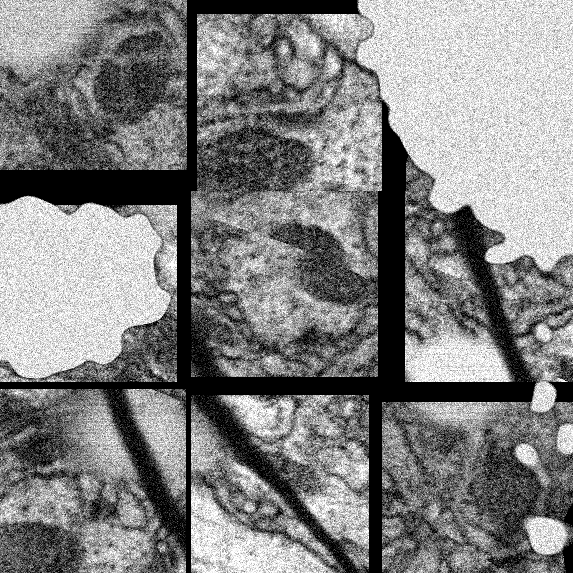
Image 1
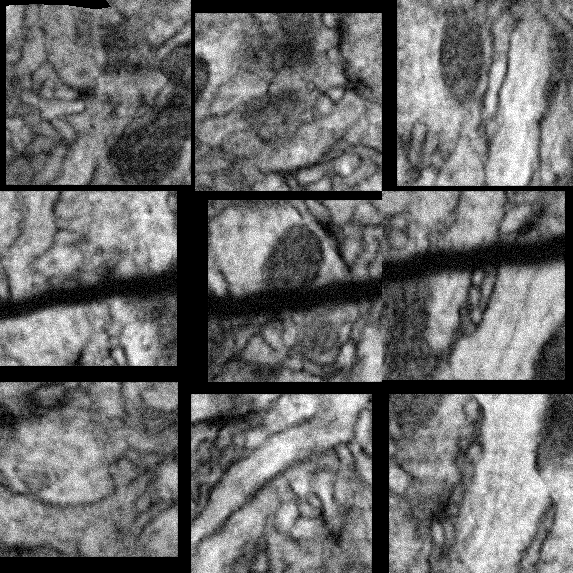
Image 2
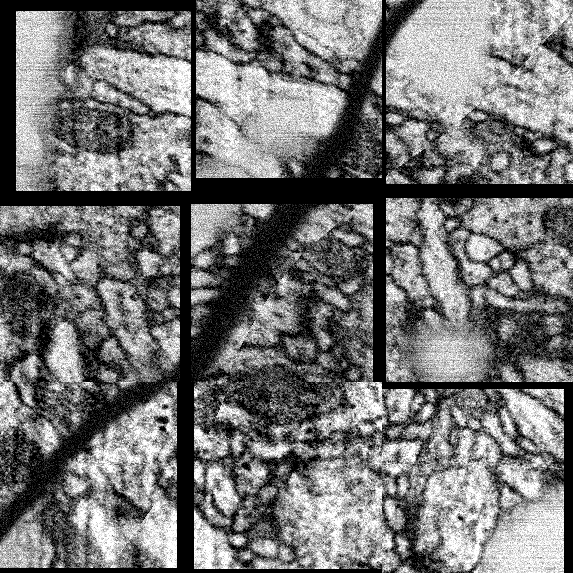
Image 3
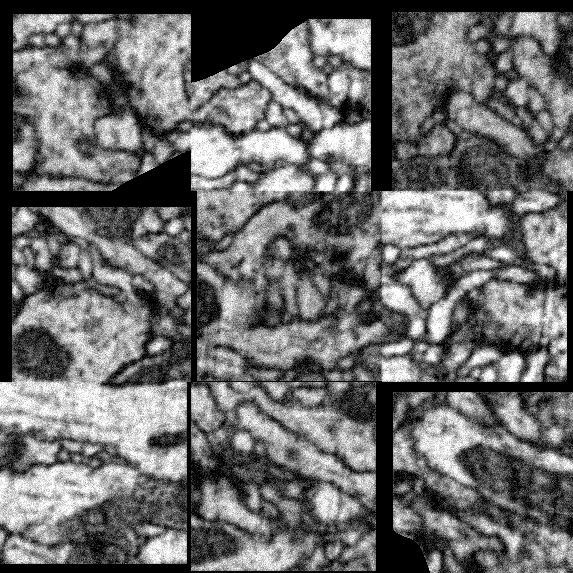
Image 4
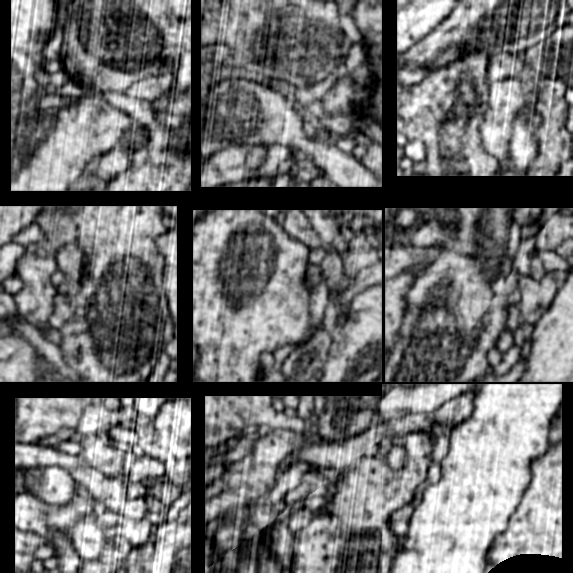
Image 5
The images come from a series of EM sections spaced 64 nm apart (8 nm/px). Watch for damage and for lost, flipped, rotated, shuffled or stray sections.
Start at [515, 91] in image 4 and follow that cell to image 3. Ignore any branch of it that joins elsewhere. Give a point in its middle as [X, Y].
[147, 261]

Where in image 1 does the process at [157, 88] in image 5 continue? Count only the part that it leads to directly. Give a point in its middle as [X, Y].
[72, 100]

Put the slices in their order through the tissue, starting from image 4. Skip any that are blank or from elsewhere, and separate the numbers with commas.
4, 2, 3, 1, 5

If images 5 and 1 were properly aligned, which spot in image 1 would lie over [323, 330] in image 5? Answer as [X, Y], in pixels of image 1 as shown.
[261, 352]

